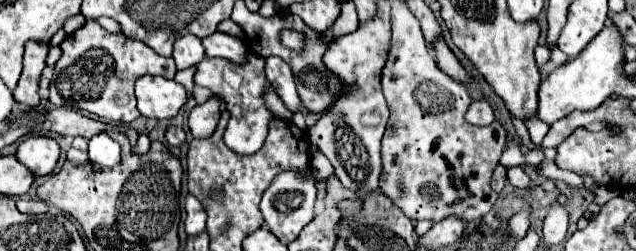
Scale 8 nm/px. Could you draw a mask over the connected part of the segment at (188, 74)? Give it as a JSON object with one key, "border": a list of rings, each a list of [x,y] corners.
{"border":[[[189,67],[184,69],[184,71],[178,71],[174,77],[176,82],[180,83],[180,85],[184,85],[184,87],[188,89],[188,95],[193,95],[194,71],[196,71],[196,67]]]}

